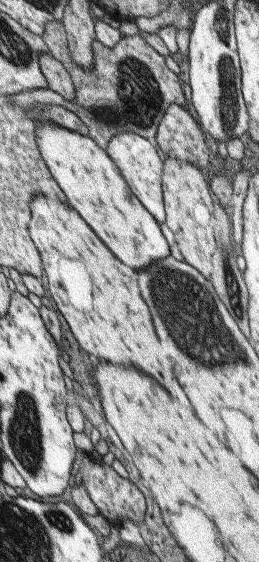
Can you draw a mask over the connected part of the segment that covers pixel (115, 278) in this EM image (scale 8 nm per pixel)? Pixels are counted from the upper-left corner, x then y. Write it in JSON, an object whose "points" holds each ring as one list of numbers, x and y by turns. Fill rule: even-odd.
{"points":[[47,196,37,197,32,205,31,238,39,245,43,261,47,261,45,273,51,285,49,291,53,299,59,301,59,311,67,317,83,349,103,361,143,369,155,377,171,397,185,405,187,399,173,379,171,361,159,351,147,305,137,289,135,271,115,259,111,249,93,233,91,225,73,207]]}

